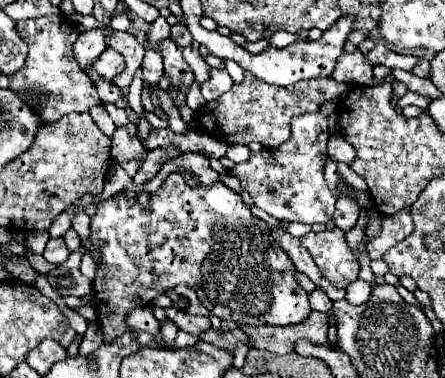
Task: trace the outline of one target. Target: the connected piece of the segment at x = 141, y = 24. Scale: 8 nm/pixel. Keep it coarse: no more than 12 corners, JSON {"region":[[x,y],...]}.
{"region":[[132,16],[134,24],[128,30],[134,34],[142,46],[146,46],[146,32],[148,24]]}

